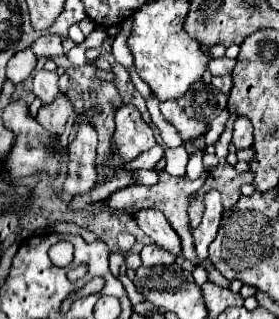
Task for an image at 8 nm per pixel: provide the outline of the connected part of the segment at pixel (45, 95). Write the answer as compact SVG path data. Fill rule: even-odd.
M40 69L34 73L34 95L42 99L42 105L50 103L58 93L58 73Z

